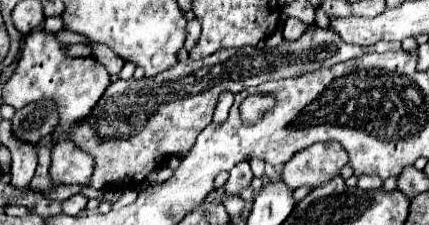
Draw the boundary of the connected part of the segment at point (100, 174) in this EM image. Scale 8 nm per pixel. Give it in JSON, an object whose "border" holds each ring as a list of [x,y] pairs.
{"border":[[[313,28],[307,30],[299,40],[283,40],[277,48],[229,48],[229,50],[219,50],[217,54],[211,54],[203,60],[185,60],[177,62],[173,68],[157,74],[155,78],[141,78],[141,80],[117,80],[113,82],[101,100],[95,104],[91,114],[83,118],[81,122],[75,122],[69,128],[69,140],[75,142],[75,146],[87,154],[93,156],[95,166],[93,174],[89,180],[89,186],[105,190],[107,186],[113,190],[125,190],[127,186],[137,186],[143,182],[143,178],[159,168],[167,158],[171,156],[185,156],[193,148],[193,142],[197,134],[213,120],[213,110],[217,104],[217,96],[221,90],[229,90],[233,94],[259,86],[265,80],[283,80],[283,78],[293,78],[301,76],[325,66],[333,66],[335,62],[341,62],[345,58],[357,58],[363,52],[375,50],[375,52],[397,51],[401,48],[401,42],[377,42],[375,46],[349,46],[347,42],[341,42],[333,30],[325,28]]]}

